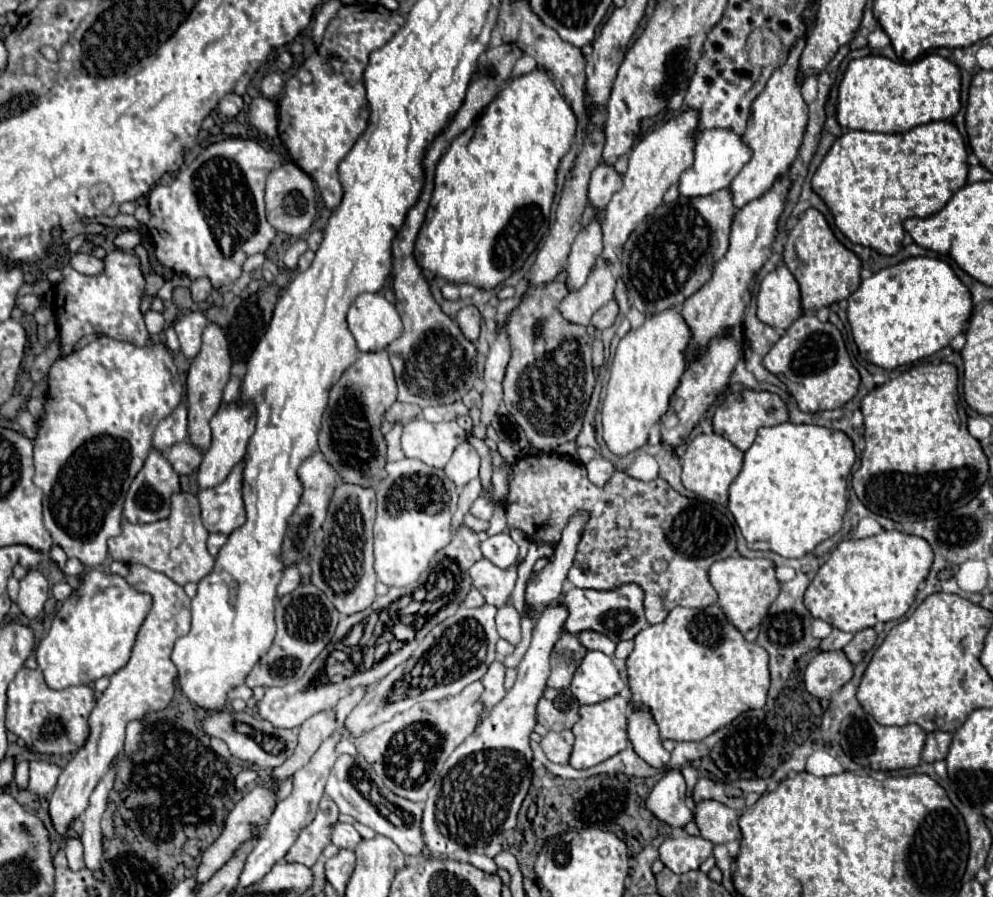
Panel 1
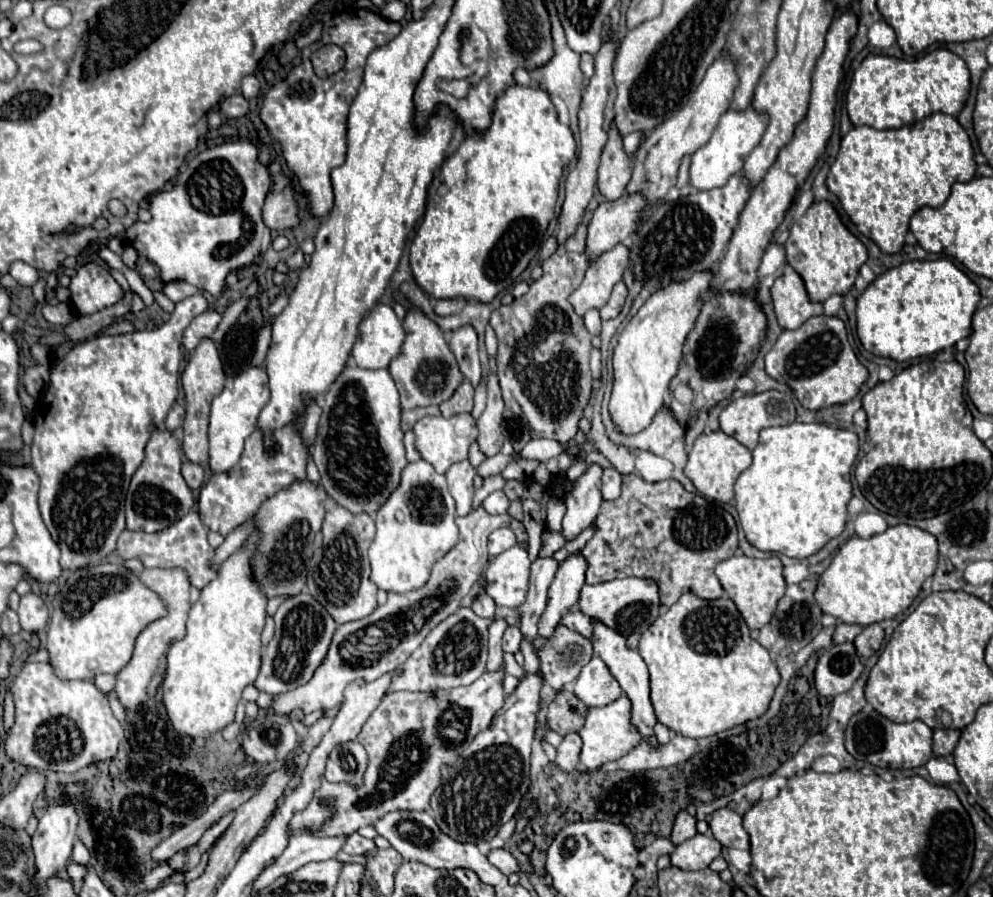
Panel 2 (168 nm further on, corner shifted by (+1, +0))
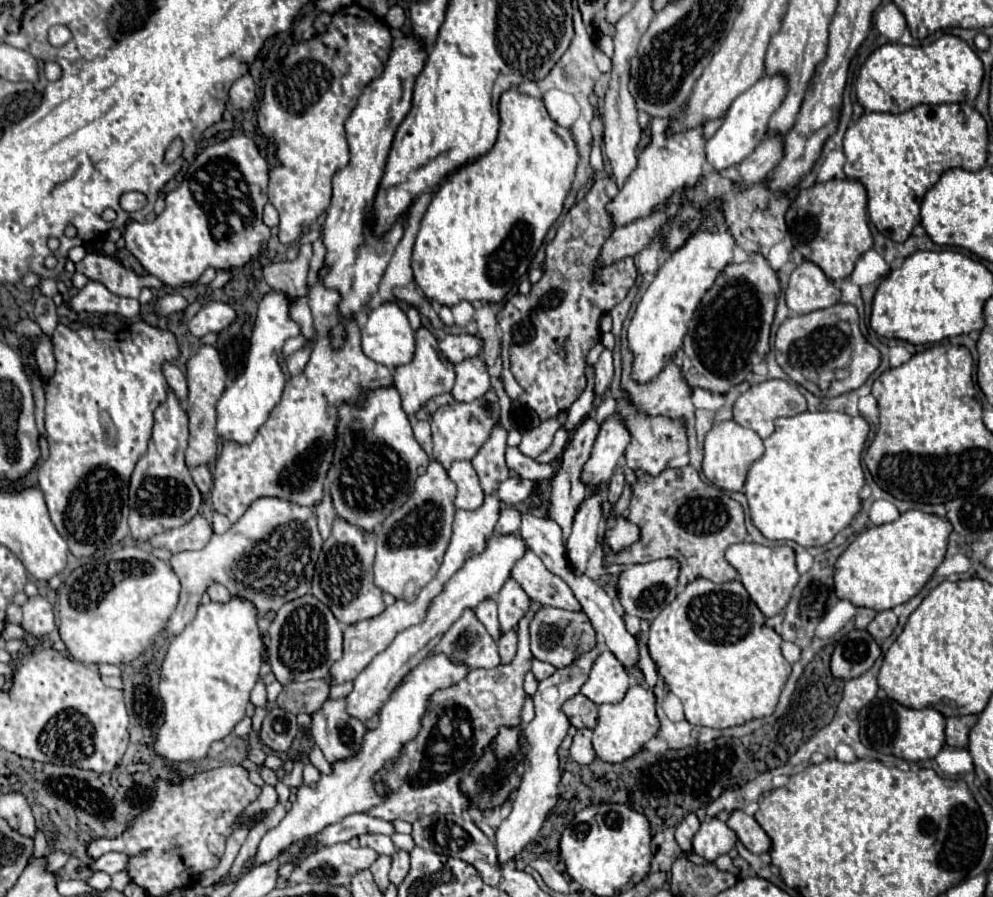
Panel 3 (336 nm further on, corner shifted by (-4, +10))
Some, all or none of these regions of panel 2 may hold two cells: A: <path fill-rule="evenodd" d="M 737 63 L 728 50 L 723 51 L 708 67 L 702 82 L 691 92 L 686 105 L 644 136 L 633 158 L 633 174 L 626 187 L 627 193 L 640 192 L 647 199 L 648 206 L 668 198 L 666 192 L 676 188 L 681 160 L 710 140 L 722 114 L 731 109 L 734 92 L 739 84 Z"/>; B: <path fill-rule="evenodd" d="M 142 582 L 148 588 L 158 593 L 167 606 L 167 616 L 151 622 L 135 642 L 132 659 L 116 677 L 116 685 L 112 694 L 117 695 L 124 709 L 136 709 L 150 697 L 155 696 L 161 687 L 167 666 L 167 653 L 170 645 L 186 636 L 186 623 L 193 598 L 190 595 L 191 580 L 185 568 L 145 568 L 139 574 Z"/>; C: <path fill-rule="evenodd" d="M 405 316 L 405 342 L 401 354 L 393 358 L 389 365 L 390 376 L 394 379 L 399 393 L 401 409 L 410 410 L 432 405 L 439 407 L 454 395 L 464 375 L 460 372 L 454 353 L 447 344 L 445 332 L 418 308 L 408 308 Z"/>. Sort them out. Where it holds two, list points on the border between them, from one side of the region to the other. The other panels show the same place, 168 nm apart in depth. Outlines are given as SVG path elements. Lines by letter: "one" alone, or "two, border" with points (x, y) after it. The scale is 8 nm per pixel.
A: one
B: one
C: one

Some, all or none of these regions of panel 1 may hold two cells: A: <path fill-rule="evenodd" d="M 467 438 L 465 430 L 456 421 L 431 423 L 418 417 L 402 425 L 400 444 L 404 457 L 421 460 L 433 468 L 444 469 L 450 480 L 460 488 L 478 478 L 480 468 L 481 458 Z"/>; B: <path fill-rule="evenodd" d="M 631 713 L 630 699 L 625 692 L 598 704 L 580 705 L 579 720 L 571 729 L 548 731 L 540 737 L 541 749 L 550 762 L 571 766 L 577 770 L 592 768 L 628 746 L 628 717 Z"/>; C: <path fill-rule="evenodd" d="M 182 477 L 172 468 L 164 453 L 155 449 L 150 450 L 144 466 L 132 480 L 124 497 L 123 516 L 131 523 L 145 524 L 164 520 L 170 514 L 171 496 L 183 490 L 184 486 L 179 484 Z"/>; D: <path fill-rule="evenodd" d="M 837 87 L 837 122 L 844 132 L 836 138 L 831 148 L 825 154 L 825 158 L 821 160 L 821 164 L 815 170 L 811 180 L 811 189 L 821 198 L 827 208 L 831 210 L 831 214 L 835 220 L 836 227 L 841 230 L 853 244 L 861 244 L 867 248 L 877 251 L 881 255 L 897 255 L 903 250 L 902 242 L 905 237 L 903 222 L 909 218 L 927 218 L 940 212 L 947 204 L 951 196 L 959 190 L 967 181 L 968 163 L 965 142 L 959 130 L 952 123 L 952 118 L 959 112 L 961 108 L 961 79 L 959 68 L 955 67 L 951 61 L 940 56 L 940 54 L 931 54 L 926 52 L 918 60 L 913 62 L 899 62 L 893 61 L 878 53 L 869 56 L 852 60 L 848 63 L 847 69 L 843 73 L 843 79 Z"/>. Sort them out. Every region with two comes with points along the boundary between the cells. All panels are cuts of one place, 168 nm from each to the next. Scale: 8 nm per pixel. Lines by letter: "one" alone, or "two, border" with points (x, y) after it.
A: two, border (466, 441), (462, 441), (454, 449), (444, 465), (444, 469)
B: two, border (571, 729), (574, 739), (567, 760), (568, 764)
C: one
D: two, border (951, 121), (929, 121), (902, 133), (858, 129), (843, 131)

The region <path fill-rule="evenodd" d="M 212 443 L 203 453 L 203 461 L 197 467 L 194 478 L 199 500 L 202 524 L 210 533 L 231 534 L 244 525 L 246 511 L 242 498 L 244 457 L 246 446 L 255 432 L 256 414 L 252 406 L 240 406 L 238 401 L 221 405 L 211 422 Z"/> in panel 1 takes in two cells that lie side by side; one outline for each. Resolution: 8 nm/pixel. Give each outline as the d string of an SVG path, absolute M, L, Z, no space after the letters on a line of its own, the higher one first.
M238 401L230 405L221 405L219 411L213 416L211 422L212 443L203 453L203 461L197 467L194 478L197 477L196 490L205 490L218 486L227 479L227 475L237 464L244 461L246 446L255 432L256 414L252 406L240 406Z
M241 461L227 475L227 479L218 486L206 488L205 490L195 490L199 500L202 524L208 532L228 535L236 528L244 525L246 511L242 498L243 469L244 461Z

